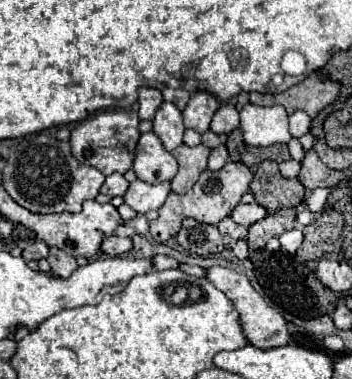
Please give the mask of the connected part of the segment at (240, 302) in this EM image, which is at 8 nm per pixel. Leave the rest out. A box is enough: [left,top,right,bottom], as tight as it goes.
[207,267,291,349]

